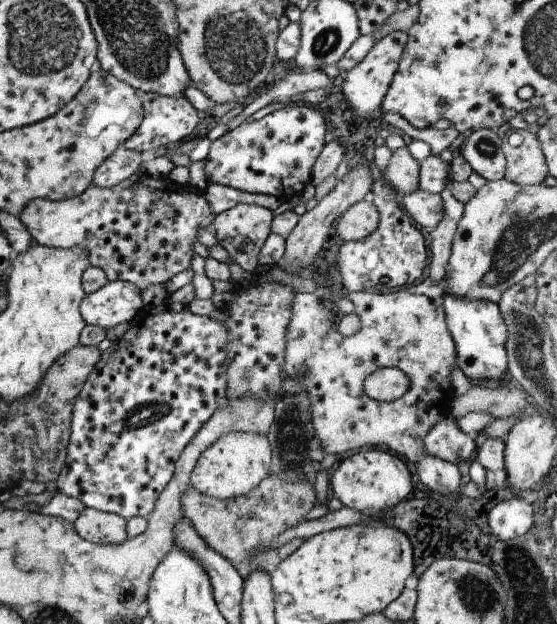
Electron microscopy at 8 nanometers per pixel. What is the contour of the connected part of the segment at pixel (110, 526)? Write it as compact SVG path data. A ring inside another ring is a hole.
M89 507L81 510L72 526L80 538L94 544L120 544L127 539L123 518Z

